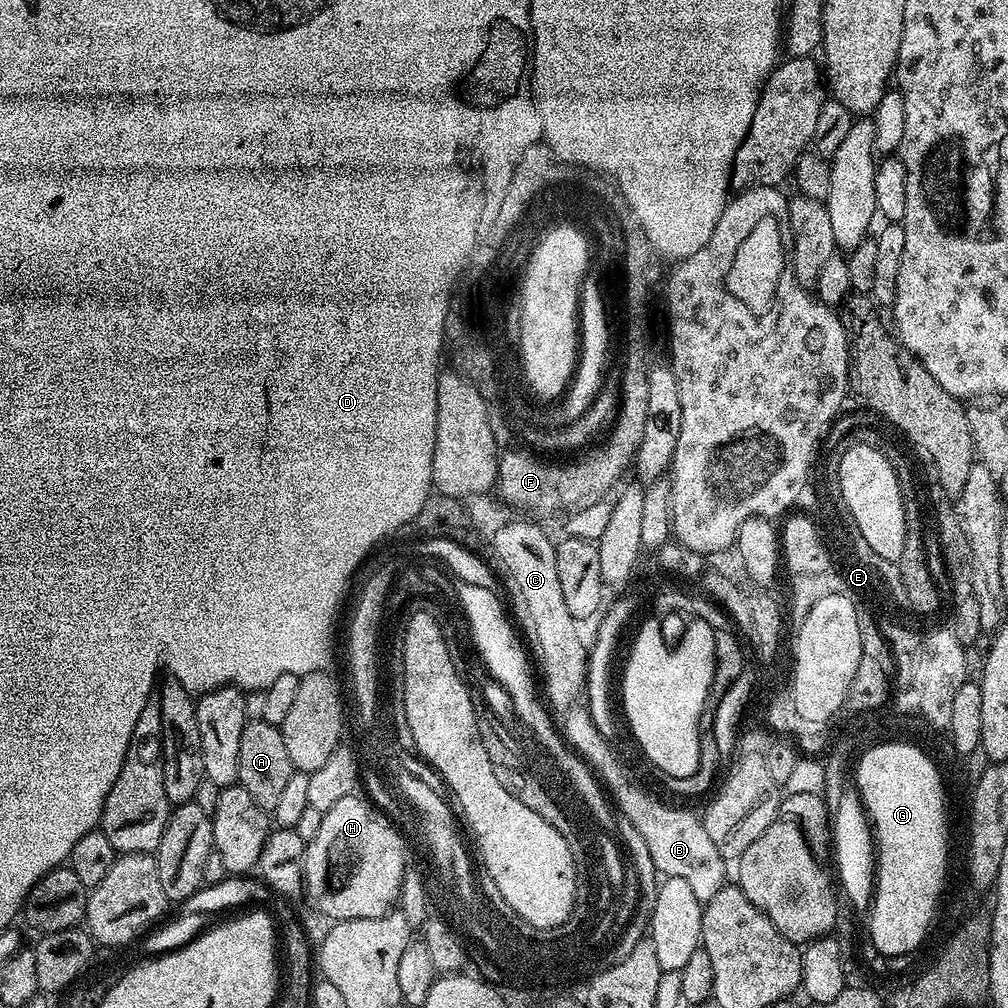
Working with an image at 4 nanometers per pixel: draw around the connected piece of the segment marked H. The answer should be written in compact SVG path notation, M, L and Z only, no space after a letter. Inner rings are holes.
M353 794L346 798L340 799L334 806L330 806L330 810L326 810L322 818L322 826L318 826L318 834L314 834L314 838L310 838L304 845L304 883L302 885L303 895L308 895L308 900L321 912L324 916L329 916L329 921L337 920L353 920L354 918L378 918L386 916L393 911L394 905L400 899L400 887L406 881L406 848L404 852L404 840L401 829L396 824L392 825L374 805L368 800L363 800L360 794Z

